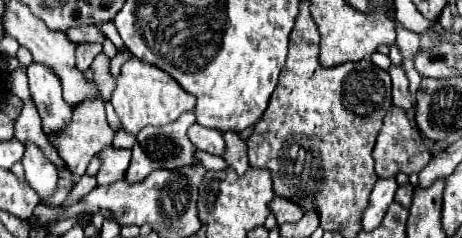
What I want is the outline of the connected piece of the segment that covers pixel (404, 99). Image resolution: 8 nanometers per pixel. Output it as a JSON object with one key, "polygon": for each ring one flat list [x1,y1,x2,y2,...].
{"polygon":[[390,66,388,74,392,78,392,100,394,106,402,108,402,110,410,110,412,108,412,96,408,90,408,76,404,72,402,66]]}

